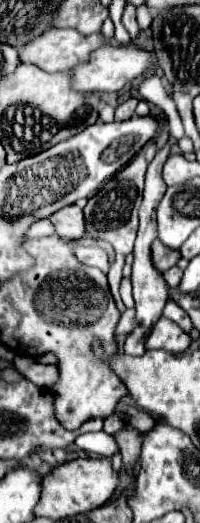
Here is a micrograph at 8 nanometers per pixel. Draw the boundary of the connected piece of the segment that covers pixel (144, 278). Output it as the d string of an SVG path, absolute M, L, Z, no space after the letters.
M166 144L162 150L158 150L158 154L154 156L154 160L148 164L148 172L146 172L146 188L144 188L144 200L140 206L140 228L138 228L138 238L136 238L136 246L134 246L134 264L132 264L132 290L134 290L134 300L136 300L136 322L134 322L134 330L128 334L126 342L124 342L124 352L130 356L142 356L146 352L146 336L150 334L152 326L158 322L158 318L162 316L164 304L168 300L168 284L164 282L162 274L156 272L156 268L150 262L150 244L156 238L156 206L160 204L160 198L164 196L166 190L166 182L162 178L162 166L170 156L170 144Z

